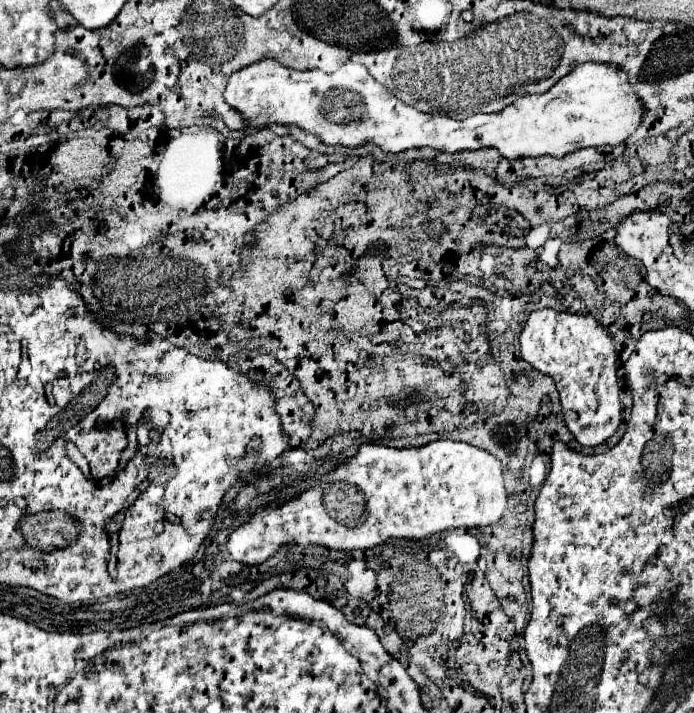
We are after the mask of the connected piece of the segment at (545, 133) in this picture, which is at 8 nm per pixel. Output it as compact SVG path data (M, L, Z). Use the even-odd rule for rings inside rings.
M261 59L229 77L225 89L225 101L239 111L247 127L267 127L267 125L295 125L305 133L315 135L325 145L341 145L349 149L377 145L383 153L403 153L407 149L423 149L431 147L445 153L459 153L459 151L477 151L483 147L497 149L505 159L515 161L523 157L565 157L567 153L585 149L585 147L601 147L601 145L617 145L625 141L629 135L635 133L641 115L643 103L631 93L627 73L613 65L603 63L583 63L573 69L567 77L563 77L555 87L541 95L523 95L507 105L499 113L477 113L465 121L457 121L451 117L429 115L423 113L399 97L389 93L381 83L377 83L369 71L361 63L345 63L335 73L323 73L319 69L311 71L295 71L283 67L275 59Z

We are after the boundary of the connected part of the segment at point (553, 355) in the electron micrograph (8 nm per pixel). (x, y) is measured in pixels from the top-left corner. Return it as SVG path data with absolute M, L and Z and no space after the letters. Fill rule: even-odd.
M555 309L533 311L521 331L521 357L537 371L553 377L559 395L561 409L567 429L585 447L603 445L621 423L621 403L619 403L619 383L617 383L617 353L607 329L591 315L559 313Z

